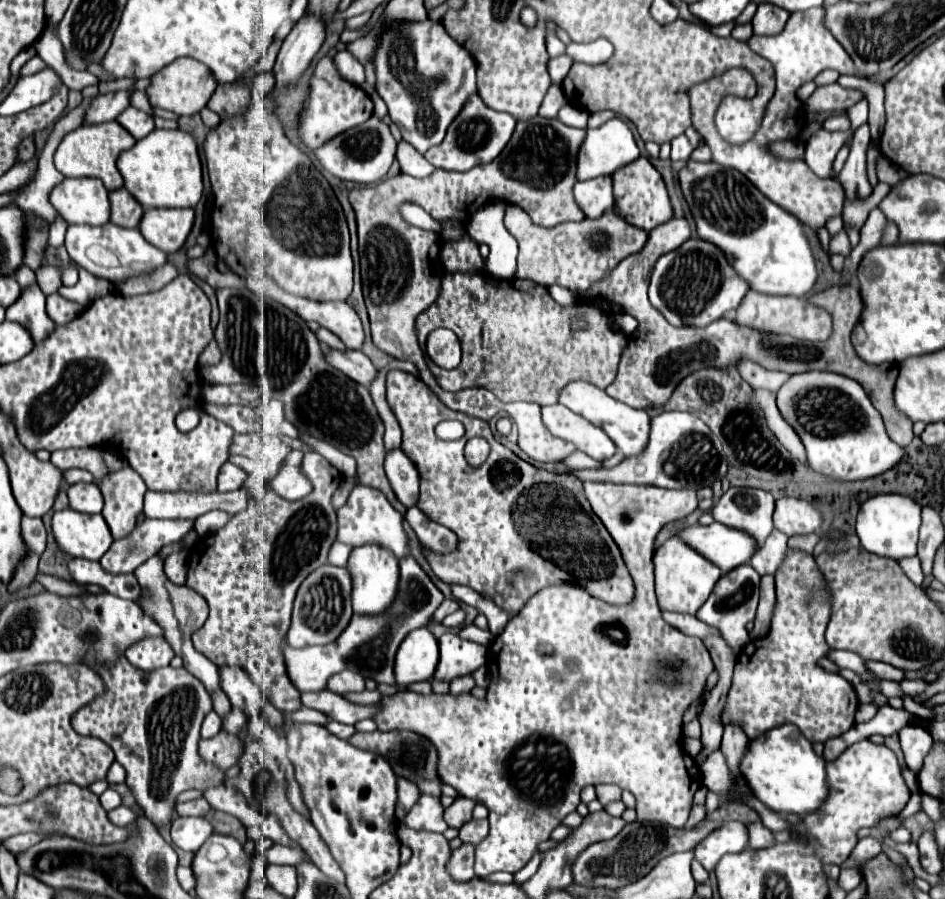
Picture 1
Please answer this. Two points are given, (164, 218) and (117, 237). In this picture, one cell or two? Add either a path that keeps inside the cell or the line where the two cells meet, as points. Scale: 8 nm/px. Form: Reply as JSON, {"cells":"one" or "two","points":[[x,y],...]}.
{"cells":"two","points":[[138,228],[142,237],[148,243],[151,243],[154,247],[161,249],[167,254]]}

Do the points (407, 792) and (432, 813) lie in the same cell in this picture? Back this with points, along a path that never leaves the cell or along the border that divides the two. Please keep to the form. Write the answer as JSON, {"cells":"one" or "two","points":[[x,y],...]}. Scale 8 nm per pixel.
{"cells":"two","points":[[402,822],[402,819],[404,819],[404,817],[410,812],[410,809],[418,802],[418,799],[421,797],[421,794]]}

